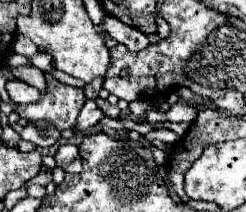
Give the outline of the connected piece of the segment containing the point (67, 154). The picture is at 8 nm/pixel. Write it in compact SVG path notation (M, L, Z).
M60 145L54 159L56 159L56 165L60 169L64 169L66 173L80 173L82 171L82 159L78 155L76 145Z

